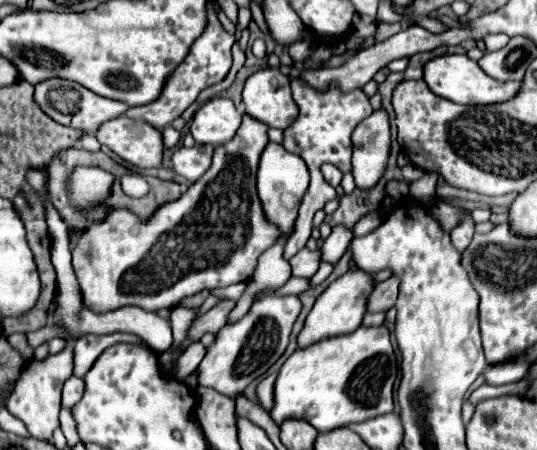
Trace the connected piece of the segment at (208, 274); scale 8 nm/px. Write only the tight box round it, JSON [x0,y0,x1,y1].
[73,115,279,313]

